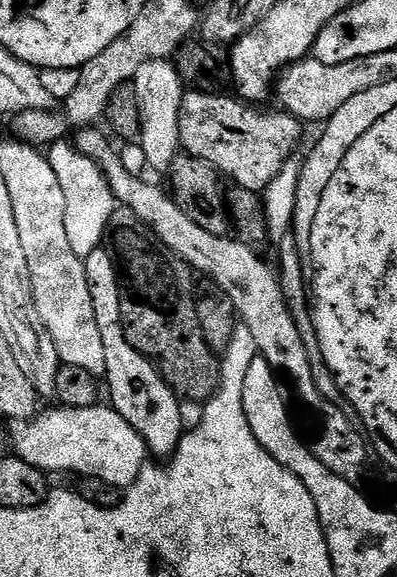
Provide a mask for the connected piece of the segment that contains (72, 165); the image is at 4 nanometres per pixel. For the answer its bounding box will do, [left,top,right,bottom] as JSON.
[46,142,118,257]

